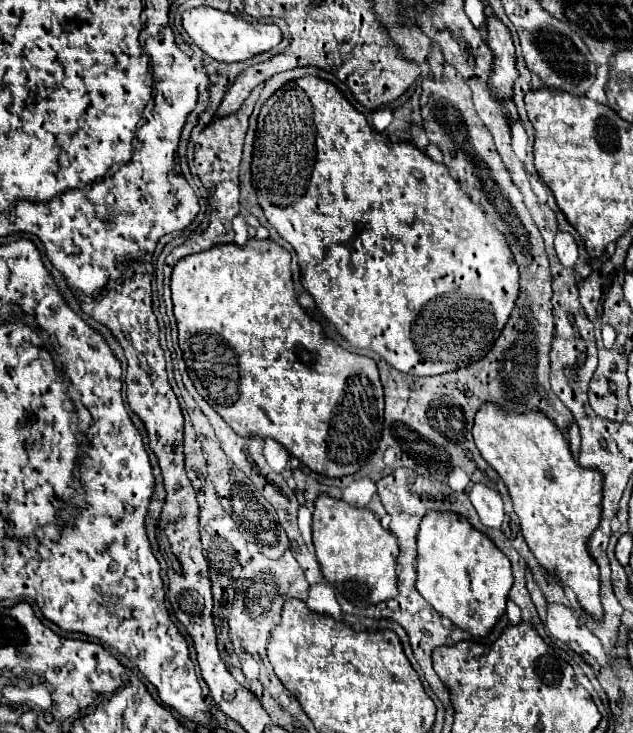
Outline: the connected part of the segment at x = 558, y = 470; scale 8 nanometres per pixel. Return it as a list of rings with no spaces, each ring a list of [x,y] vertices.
[[[484,404],[476,414],[476,422],[472,428],[474,442],[482,454],[482,458],[500,474],[504,484],[508,486],[510,498],[514,502],[514,512],[520,518],[522,536],[536,556],[536,560],[560,582],[568,584],[576,594],[578,604],[592,616],[602,616],[600,604],[600,574],[598,566],[588,554],[588,538],[598,528],[600,522],[600,500],[602,500],[602,480],[600,472],[592,472],[582,468],[570,454],[568,440],[562,436],[562,430],[552,424],[540,412],[524,412],[524,414],[506,414],[494,404]]]

